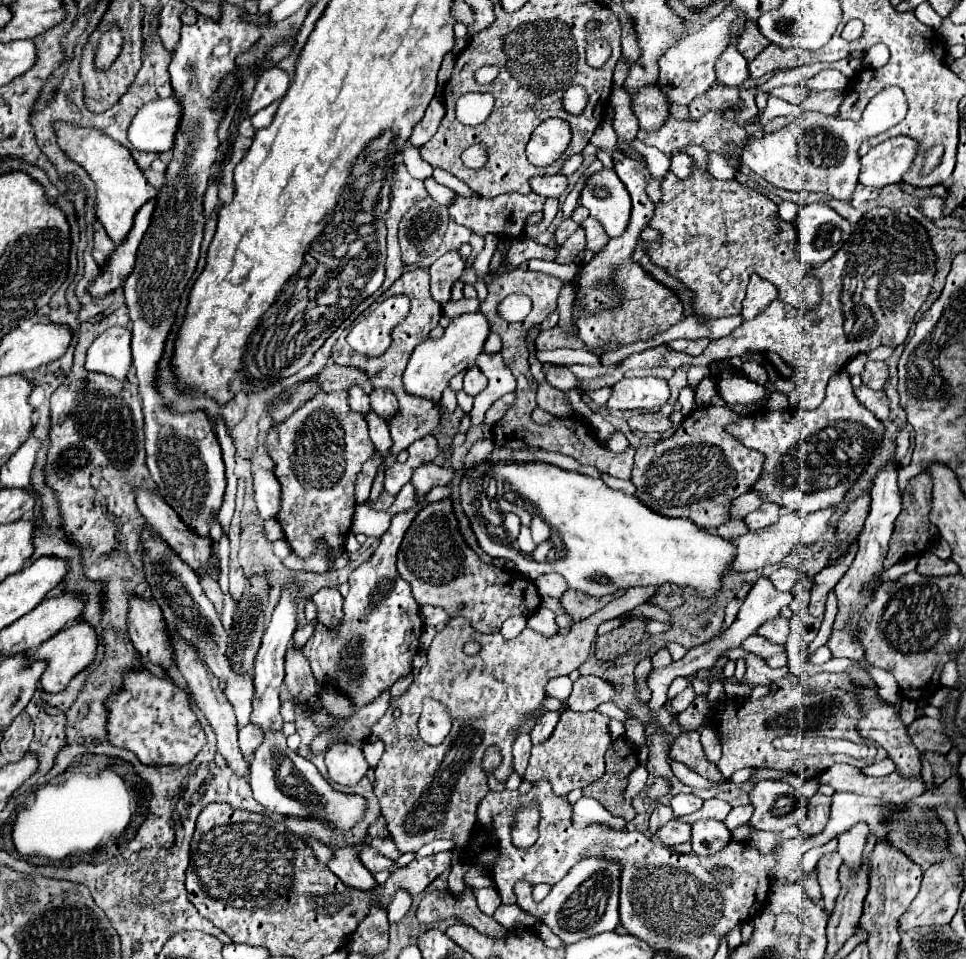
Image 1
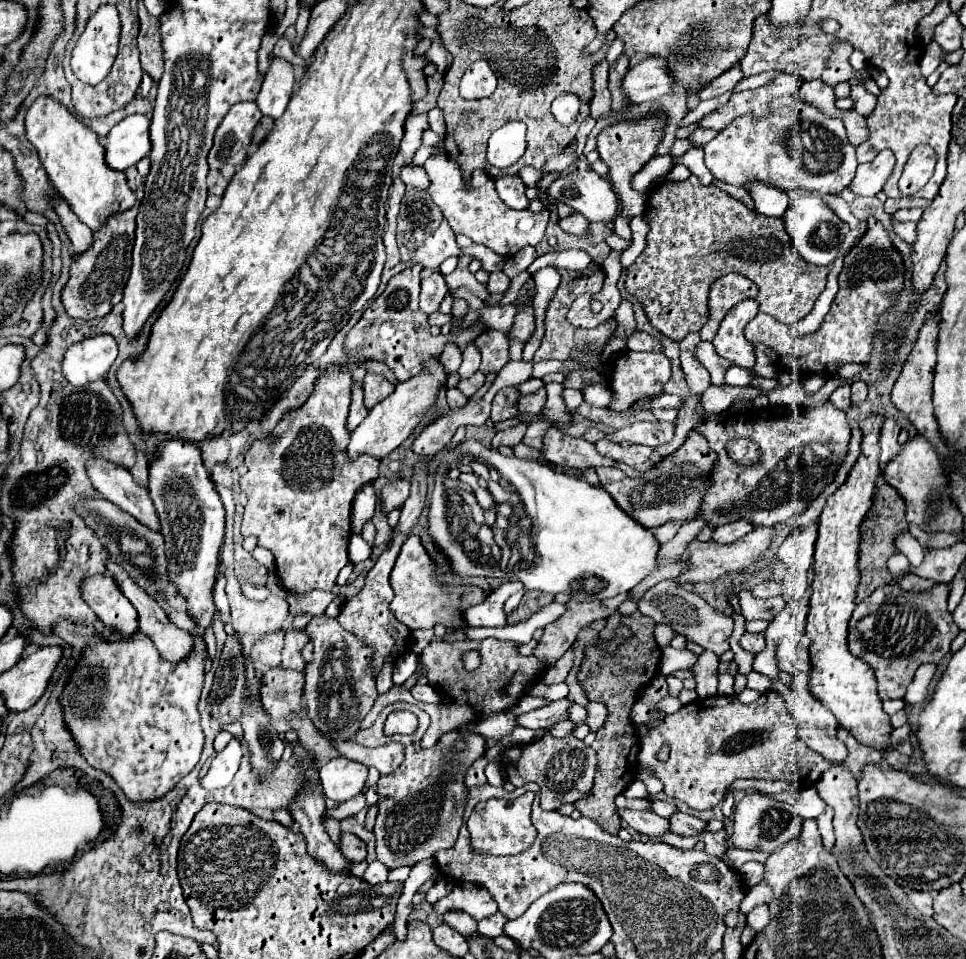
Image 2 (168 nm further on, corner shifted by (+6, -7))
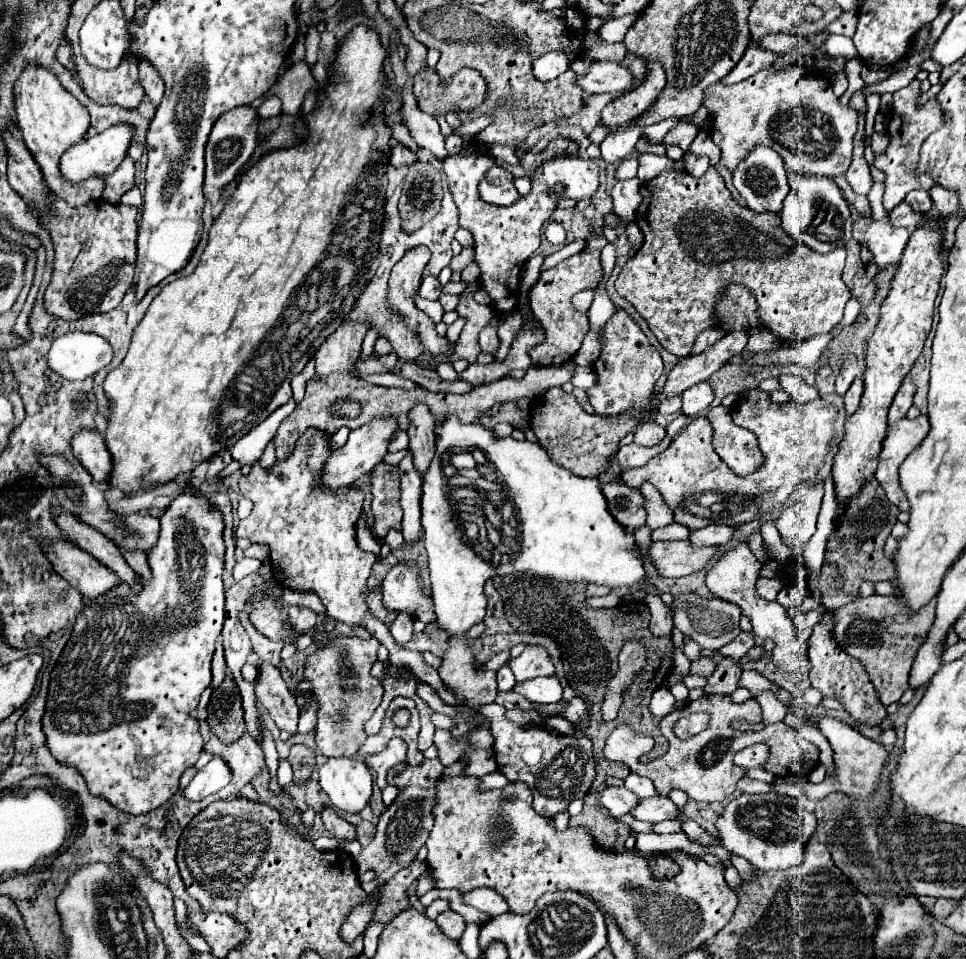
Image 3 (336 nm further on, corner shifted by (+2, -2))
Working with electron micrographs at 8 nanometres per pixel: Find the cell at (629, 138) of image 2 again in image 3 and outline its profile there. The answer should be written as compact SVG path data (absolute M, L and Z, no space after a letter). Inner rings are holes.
M647 60L647 74L643 84L609 102L601 112L601 124L605 124L607 128L631 124L637 116L641 116L641 112L645 112L645 108L649 108L649 104L653 104L663 86L663 64L659 60Z

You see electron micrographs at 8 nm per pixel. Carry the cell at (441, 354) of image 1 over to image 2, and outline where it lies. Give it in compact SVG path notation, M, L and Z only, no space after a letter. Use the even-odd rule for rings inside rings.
M431 357L429 361L425 361L425 365L415 377L411 377L405 383L397 383L395 391L387 399L383 399L373 411L369 411L365 421L351 433L351 443L347 447L349 455L357 457L361 453L369 453L377 459L383 459L393 449L397 449L413 433L413 429L427 417L429 409L437 401L439 389L447 383L447 379L449 379L449 373L445 371L445 367L437 357Z

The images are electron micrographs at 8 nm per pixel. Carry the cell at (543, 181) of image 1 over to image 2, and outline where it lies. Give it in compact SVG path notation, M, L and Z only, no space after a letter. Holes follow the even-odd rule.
M501 177L495 181L495 189L497 189L499 197L503 199L503 203L509 205L511 209L529 207L529 199L525 195L527 185L521 181L521 177Z

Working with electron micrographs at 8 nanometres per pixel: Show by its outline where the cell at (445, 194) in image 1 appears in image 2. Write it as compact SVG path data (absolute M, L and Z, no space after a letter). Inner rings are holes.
M407 165L401 169L401 179L405 185L409 187L417 187L421 191L429 189L429 177L425 173L423 167L415 167L415 165Z

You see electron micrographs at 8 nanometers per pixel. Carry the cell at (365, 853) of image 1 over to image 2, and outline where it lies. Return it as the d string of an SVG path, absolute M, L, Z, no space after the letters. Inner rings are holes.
M343 833L341 837L341 845L339 845L341 853L345 855L345 859L349 859L351 863L361 863L367 859L367 849L365 849L365 843L351 835L351 833Z

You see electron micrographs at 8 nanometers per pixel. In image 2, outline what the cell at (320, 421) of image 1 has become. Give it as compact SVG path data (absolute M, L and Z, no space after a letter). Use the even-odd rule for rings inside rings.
M333 367L333 369L327 369L323 377L317 379L315 383L315 389L313 393L309 395L309 399L305 401L303 407L299 409L293 409L289 411L279 423L277 427L265 437L265 439L257 439L251 449L247 451L245 455L245 465L247 465L247 473L239 479L239 485L241 489L249 495L249 503L245 507L245 513L243 513L243 525L241 525L241 533L245 537L253 535L259 539L259 547L265 547L269 549L273 555L275 555L275 565L277 565L277 575L281 577L283 581L283 587L291 593L305 593L305 591L313 591L313 589L333 589L335 587L335 581L337 581L337 575L341 571L341 567L345 567L349 563L349 557L347 557L347 543L349 543L349 537L351 537L351 503L353 503L353 497L355 493L369 481L375 481L377 479L377 469L379 469L379 459L377 457L371 457L371 455L359 455L357 459L351 459L349 453L347 453L347 445L349 445L349 439L351 439L351 433L347 429L347 415L349 415L349 403L351 403L351 373L349 371L339 371L339 367Z

